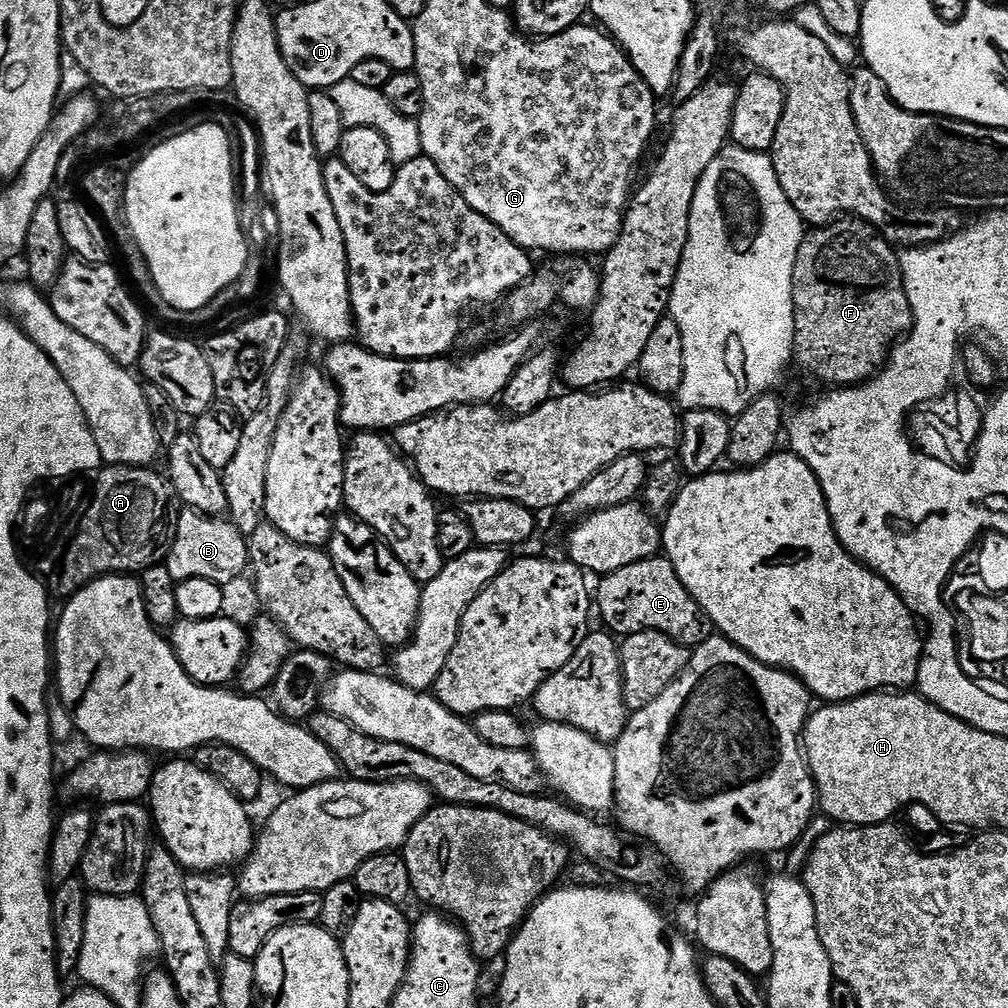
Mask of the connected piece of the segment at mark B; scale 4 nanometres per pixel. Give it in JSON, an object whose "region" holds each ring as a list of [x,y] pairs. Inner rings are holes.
{"region":[[[184,508],[176,517],[176,537],[167,549],[166,567],[170,570],[170,578],[182,581],[186,578],[210,578],[210,582],[223,586],[234,578],[245,575],[250,568],[248,542],[238,526],[228,518],[213,518],[196,512],[193,508]]]}

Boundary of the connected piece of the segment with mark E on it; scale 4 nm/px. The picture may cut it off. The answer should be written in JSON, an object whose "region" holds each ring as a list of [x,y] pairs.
{"region":[[[657,554],[648,560],[634,562],[630,566],[622,566],[622,570],[614,570],[603,577],[600,585],[594,588],[594,604],[600,608],[600,616],[604,619],[603,627],[621,637],[632,635],[633,632],[661,632],[685,646],[695,646],[713,635],[714,628],[700,604],[682,586],[674,566],[663,555]]]}

